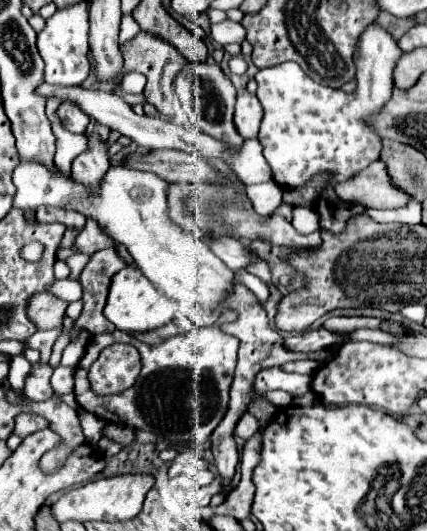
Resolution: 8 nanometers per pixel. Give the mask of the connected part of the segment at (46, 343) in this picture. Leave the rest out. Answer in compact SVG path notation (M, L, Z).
M63 326L53 328L53 330L41 330L41 332L35 332L29 340L25 340L25 342L29 344L29 348L37 348L37 350L41 350L38 363L49 362L53 344L55 344L55 341L61 334L63 334Z

